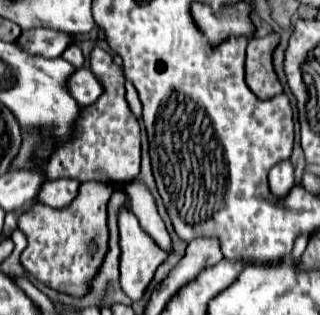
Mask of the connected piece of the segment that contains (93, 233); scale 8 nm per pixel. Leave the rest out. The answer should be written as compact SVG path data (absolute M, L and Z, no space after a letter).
M87 181L79 185L79 195L67 207L53 209L35 203L33 209L19 217L17 223L27 237L27 247L21 253L21 265L53 289L81 297L87 291L87 281L95 275L107 253L107 201L111 193L113 185Z

